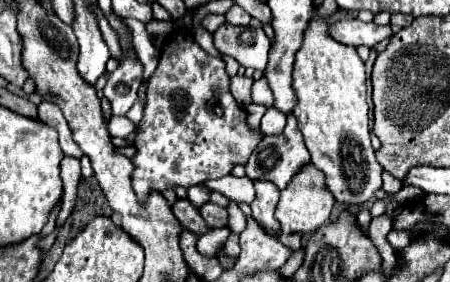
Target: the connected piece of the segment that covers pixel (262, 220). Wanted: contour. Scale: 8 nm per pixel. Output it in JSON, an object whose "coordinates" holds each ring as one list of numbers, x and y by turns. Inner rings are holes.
{"coordinates":[[255,182,255,190,257,196,251,204,253,210,253,218,259,222,261,228,269,230,269,232,279,232,281,226,275,220,275,206,279,200,279,188,271,182]]}

